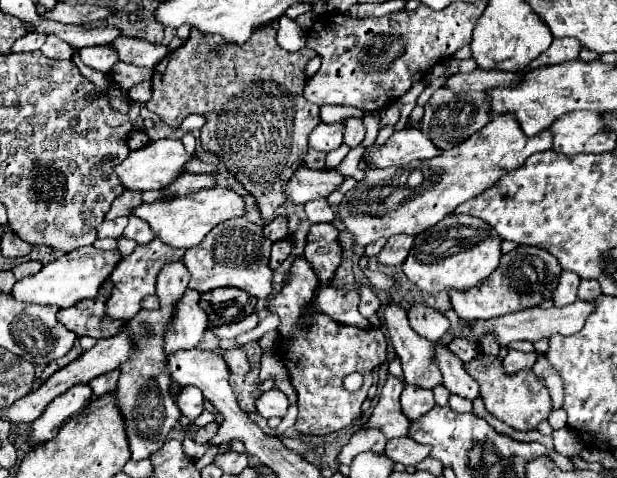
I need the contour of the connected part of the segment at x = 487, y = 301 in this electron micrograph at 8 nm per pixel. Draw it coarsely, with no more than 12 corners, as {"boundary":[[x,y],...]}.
{"boundary":[[517,246],[493,276],[449,292],[461,320],[511,314],[553,296],[561,266]]}

